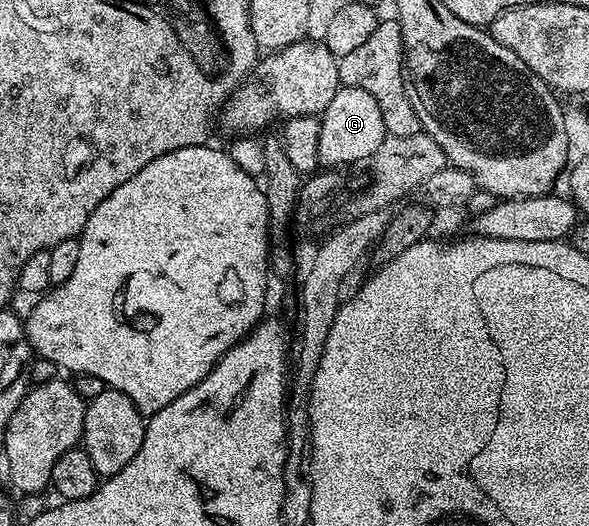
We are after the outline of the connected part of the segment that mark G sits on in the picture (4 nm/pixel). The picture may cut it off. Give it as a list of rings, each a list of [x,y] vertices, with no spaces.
[[[341,86],[338,93],[334,93],[334,101],[326,105],[326,109],[319,116],[320,137],[318,139],[318,157],[321,164],[328,169],[348,167],[351,163],[371,160],[376,154],[378,145],[386,138],[382,109],[378,109],[378,101],[366,93],[366,89]]]

